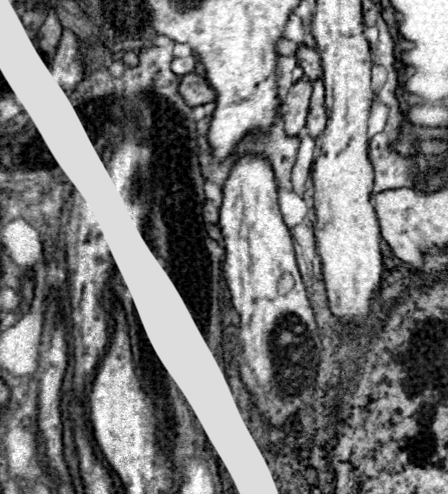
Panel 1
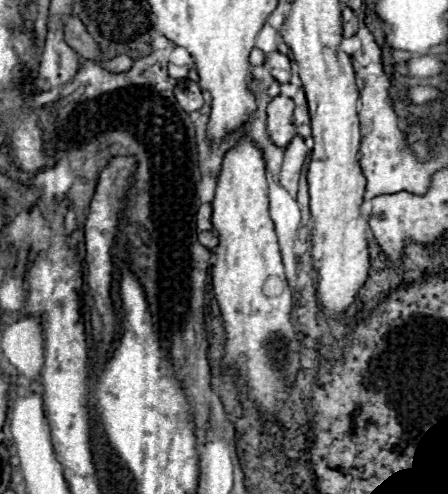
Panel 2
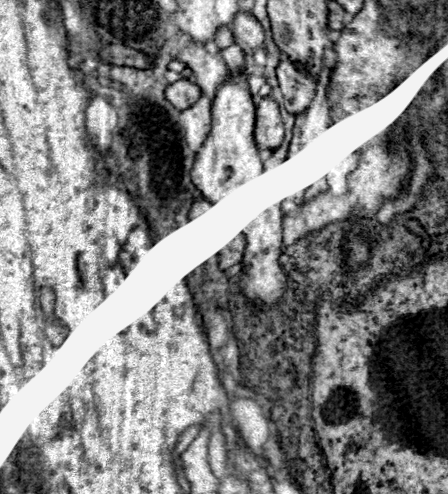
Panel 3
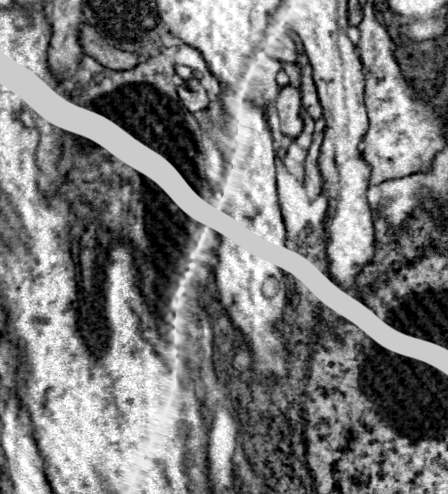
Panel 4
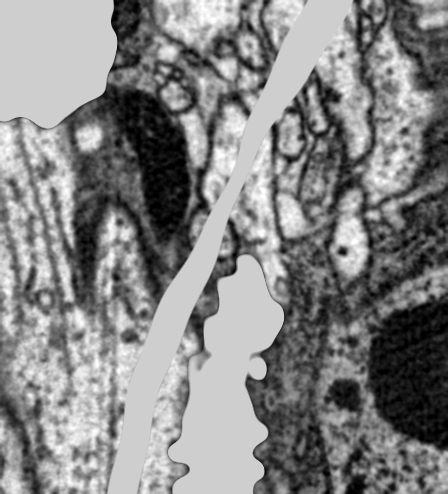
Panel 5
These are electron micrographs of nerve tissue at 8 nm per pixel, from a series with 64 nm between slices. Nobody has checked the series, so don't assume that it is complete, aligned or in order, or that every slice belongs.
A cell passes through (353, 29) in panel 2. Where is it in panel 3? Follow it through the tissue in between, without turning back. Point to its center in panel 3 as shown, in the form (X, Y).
(337, 13)

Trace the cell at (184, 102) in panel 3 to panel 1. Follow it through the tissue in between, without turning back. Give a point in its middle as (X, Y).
(195, 89)

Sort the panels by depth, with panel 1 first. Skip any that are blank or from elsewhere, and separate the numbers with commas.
1, 2, 4, 5, 3

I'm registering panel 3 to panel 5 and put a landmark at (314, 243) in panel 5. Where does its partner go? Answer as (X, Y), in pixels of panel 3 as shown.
(317, 250)

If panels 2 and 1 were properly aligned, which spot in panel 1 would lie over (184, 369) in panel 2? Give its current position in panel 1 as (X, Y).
(165, 379)

